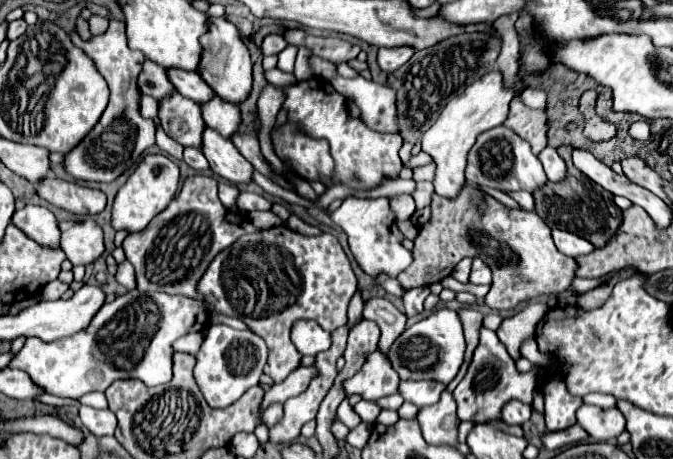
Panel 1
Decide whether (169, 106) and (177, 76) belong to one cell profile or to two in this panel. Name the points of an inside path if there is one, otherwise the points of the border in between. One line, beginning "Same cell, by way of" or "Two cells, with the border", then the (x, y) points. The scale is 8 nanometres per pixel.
Two cells, with the border (174, 89), (177, 90), (179, 94), (185, 96), (185, 98), (189, 98), (189, 100), (193, 100), (193, 102), (196, 102), (198, 105), (200, 105)

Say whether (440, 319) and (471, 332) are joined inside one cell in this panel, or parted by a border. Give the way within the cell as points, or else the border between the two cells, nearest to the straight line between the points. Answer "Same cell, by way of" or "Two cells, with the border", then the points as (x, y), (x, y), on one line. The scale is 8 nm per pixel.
Two cells, with the border (446, 385), (457, 376), (464, 362), (466, 350), (463, 325), (461, 324), (458, 312)

